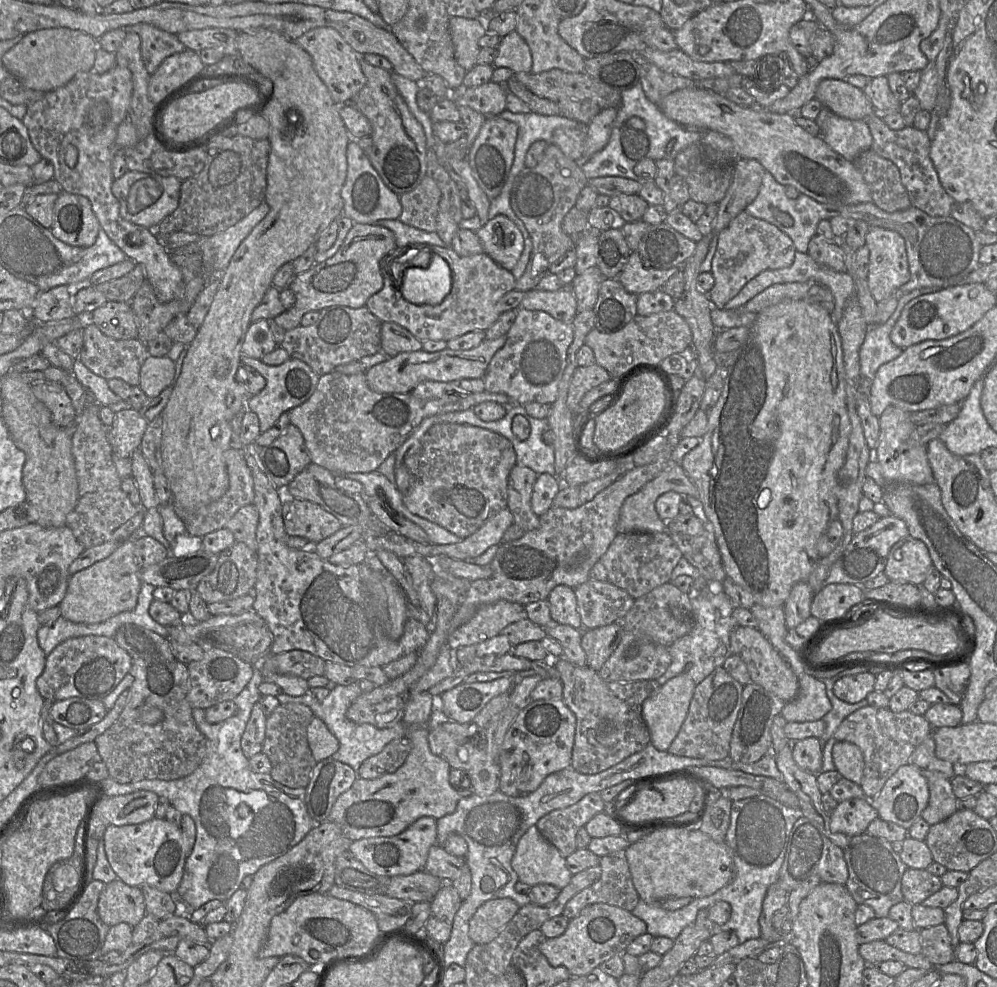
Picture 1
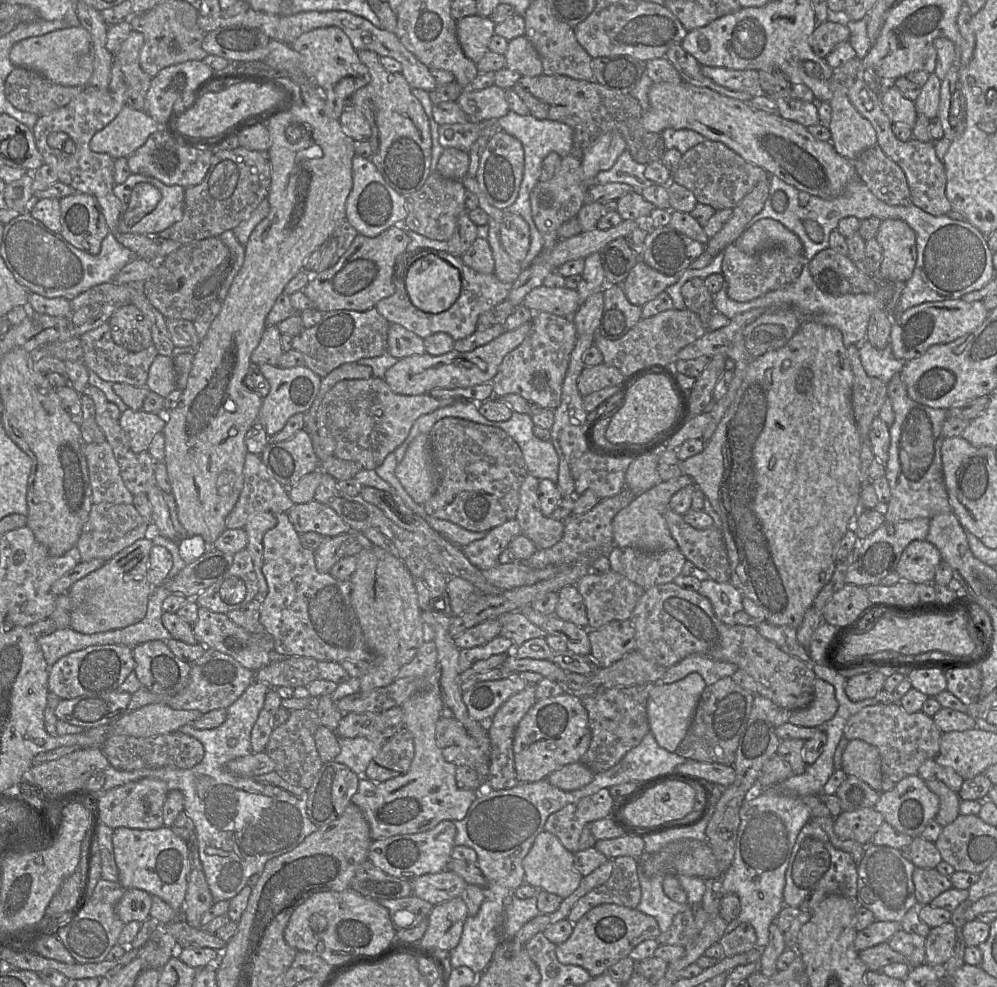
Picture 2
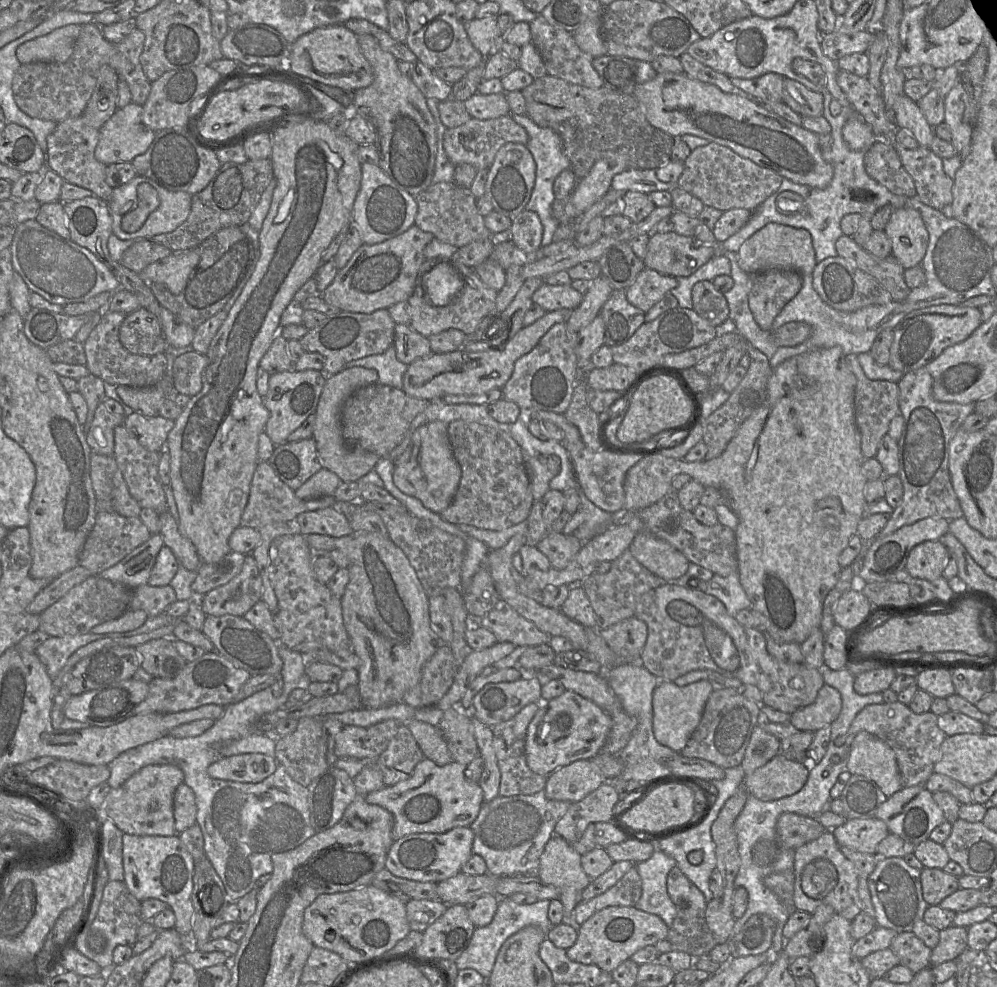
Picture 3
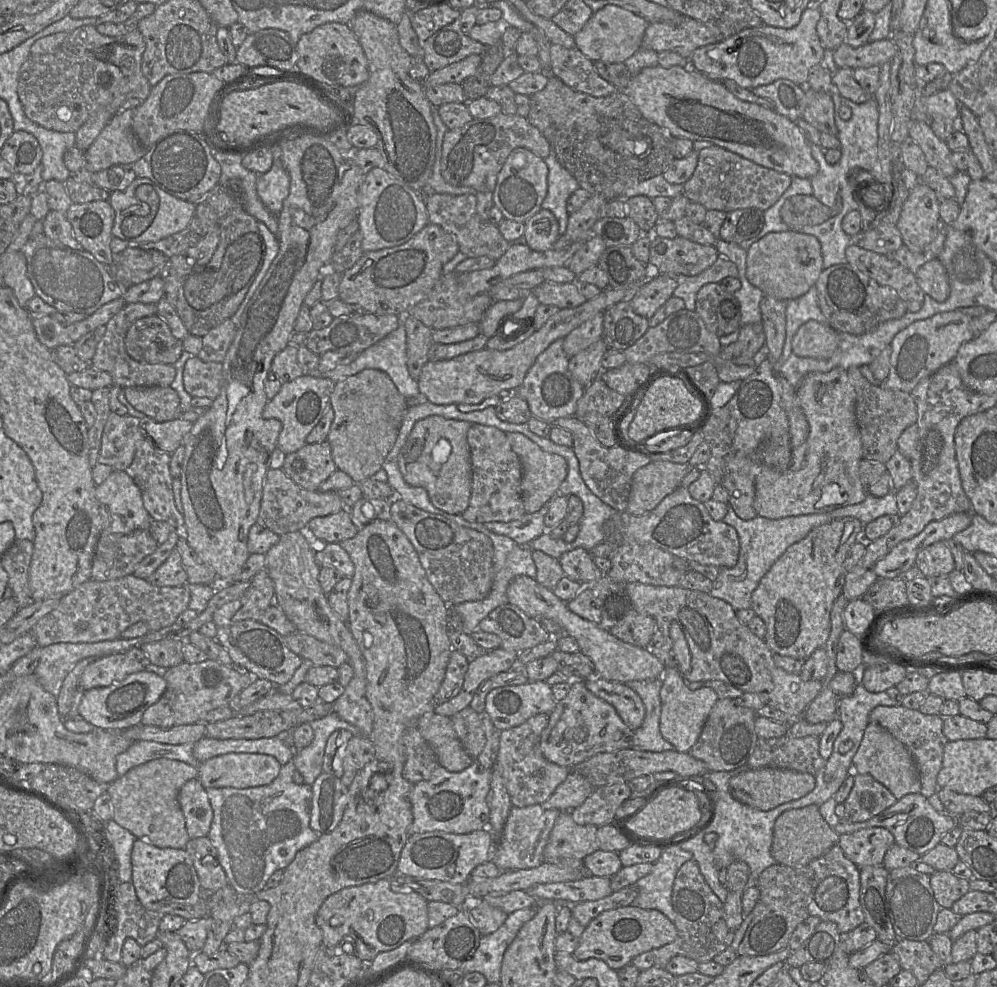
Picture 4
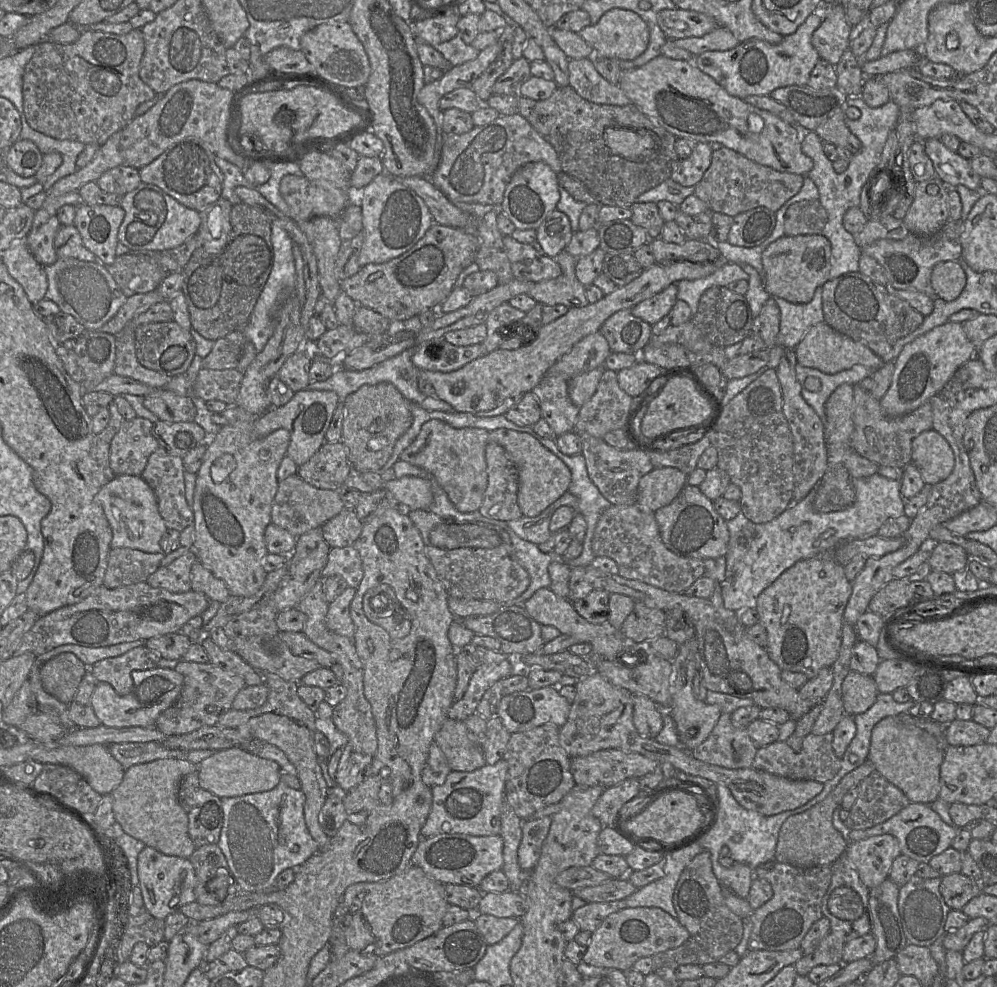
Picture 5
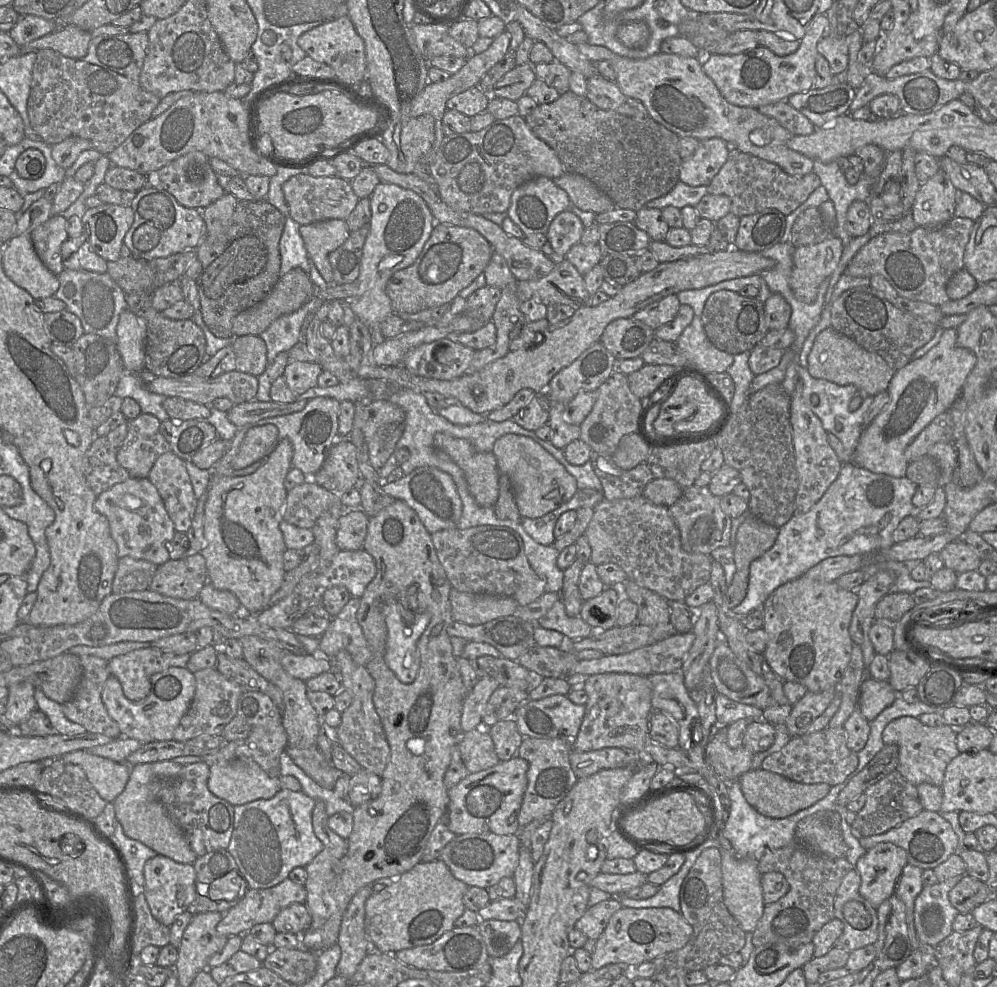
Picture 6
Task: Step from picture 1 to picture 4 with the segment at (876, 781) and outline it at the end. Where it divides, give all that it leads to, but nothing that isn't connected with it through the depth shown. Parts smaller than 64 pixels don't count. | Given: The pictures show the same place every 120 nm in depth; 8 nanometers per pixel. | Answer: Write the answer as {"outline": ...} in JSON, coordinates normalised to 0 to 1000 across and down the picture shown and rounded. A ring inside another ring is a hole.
{"outline":[[[904,713],[878,716],[872,723],[872,733],[879,733],[888,738],[912,760],[922,782],[923,803],[929,809],[940,803],[940,787],[945,777],[947,758],[951,752],[946,743],[946,727],[942,723],[929,724]]]}

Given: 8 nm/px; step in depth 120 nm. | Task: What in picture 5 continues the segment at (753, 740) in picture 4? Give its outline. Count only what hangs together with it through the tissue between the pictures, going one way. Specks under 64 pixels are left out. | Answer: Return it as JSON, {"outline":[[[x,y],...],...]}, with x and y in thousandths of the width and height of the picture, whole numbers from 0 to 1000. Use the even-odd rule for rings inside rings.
{"outline":[[[724,722],[712,745],[698,758],[694,765],[705,772],[730,779],[752,778],[759,758],[748,738],[738,738],[733,732],[733,723]]]}

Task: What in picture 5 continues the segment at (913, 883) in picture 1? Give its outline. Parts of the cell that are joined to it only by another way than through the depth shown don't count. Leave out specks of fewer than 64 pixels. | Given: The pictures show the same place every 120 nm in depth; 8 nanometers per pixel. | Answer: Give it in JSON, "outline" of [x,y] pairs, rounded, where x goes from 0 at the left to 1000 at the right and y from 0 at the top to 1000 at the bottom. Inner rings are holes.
{"outline":[[[964,884],[944,888],[943,905],[954,922],[965,922],[966,919],[984,904],[982,894]]]}

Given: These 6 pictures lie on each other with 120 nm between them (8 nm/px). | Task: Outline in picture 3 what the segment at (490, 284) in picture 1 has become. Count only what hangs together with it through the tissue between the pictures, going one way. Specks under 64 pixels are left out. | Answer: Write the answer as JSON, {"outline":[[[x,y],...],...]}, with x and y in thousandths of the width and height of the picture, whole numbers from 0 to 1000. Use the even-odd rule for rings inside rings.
{"outline":[[[453,266],[465,285],[460,298],[447,310],[434,309],[422,288],[419,288],[414,298],[406,305],[400,306],[389,316],[397,328],[404,328],[420,338],[430,342],[449,333],[459,333],[468,340],[472,339],[482,324],[490,319],[497,309],[499,296],[489,291],[476,277],[475,272],[462,266]]]}

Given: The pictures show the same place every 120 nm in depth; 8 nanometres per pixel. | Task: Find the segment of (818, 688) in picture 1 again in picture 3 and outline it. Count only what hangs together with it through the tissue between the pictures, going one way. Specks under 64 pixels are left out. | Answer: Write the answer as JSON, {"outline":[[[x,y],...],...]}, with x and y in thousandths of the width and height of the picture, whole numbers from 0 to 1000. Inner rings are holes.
{"outline":[[[826,693],[815,712],[793,723],[791,730],[802,741],[819,740],[838,730],[845,718],[842,700]]]}

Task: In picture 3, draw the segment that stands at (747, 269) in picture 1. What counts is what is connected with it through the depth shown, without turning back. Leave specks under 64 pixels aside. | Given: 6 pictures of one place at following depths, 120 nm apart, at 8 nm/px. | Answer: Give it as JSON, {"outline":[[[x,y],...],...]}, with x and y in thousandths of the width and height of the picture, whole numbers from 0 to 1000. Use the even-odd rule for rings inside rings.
{"outline":[[[773,273],[753,281],[752,314],[758,327],[772,335],[778,320],[802,295],[804,279],[796,274]]]}

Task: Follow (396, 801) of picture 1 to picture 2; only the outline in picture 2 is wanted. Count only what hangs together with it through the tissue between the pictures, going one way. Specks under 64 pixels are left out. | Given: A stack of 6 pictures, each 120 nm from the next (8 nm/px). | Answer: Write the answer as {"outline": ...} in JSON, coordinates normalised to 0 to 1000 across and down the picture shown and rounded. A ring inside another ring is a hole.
{"outline":[[[423,699],[408,708],[402,716],[405,721],[405,738],[412,743],[416,757],[411,778],[385,792],[362,786],[359,799],[352,809],[352,814],[361,819],[370,835],[373,852],[432,841],[445,831],[463,831],[479,806],[479,800],[458,796],[458,776],[444,768],[437,754],[437,734],[445,716],[441,704],[434,699]]]}

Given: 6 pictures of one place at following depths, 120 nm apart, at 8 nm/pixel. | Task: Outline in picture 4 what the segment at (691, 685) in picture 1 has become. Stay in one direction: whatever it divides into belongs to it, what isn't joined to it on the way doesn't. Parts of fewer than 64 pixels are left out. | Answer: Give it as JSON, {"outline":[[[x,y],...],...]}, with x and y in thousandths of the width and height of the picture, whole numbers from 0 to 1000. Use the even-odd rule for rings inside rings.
{"outline":[[[668,676],[662,697],[663,724],[661,739],[665,748],[673,753],[677,760],[690,762],[700,750],[710,724],[720,708],[720,704],[712,696],[703,696],[698,699],[691,698],[686,685],[679,676]]]}

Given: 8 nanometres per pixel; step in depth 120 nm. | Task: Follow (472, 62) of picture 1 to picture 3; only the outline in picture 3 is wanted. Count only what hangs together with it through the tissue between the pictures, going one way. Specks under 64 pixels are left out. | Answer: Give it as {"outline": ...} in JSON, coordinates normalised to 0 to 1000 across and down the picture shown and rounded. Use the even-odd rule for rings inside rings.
{"outline":[[[496,15],[475,18],[464,25],[472,44],[485,58],[489,58],[498,50],[501,31]]]}

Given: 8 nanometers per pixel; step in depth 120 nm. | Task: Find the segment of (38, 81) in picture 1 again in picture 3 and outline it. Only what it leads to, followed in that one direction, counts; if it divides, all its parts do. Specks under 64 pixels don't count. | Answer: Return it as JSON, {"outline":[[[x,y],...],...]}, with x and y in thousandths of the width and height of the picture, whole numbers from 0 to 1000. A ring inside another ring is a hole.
{"outline":[[[70,24],[57,28],[44,36],[21,45],[16,58],[21,65],[34,63],[66,63],[73,54],[81,26]]]}

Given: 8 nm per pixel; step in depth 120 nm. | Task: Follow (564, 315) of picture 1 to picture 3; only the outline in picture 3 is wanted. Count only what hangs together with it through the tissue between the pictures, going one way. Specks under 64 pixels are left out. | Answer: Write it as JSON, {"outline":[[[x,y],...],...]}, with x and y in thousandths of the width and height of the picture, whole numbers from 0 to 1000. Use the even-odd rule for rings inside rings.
{"outline":[[[545,287],[534,300],[534,305],[552,316],[561,313],[577,313],[585,299],[573,289],[551,289]]]}

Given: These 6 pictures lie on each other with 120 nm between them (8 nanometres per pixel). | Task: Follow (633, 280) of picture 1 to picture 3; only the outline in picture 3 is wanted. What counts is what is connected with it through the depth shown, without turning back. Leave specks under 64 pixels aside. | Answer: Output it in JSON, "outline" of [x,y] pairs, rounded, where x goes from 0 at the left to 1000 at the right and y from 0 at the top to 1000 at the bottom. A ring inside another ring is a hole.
{"outline":[[[647,271],[627,298],[632,308],[648,317],[679,289],[678,281]]]}

